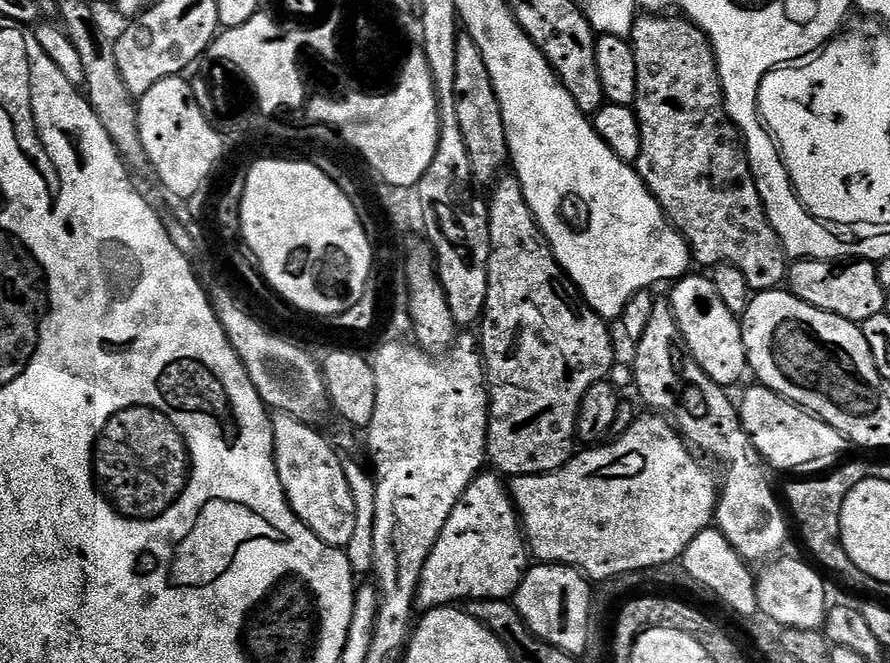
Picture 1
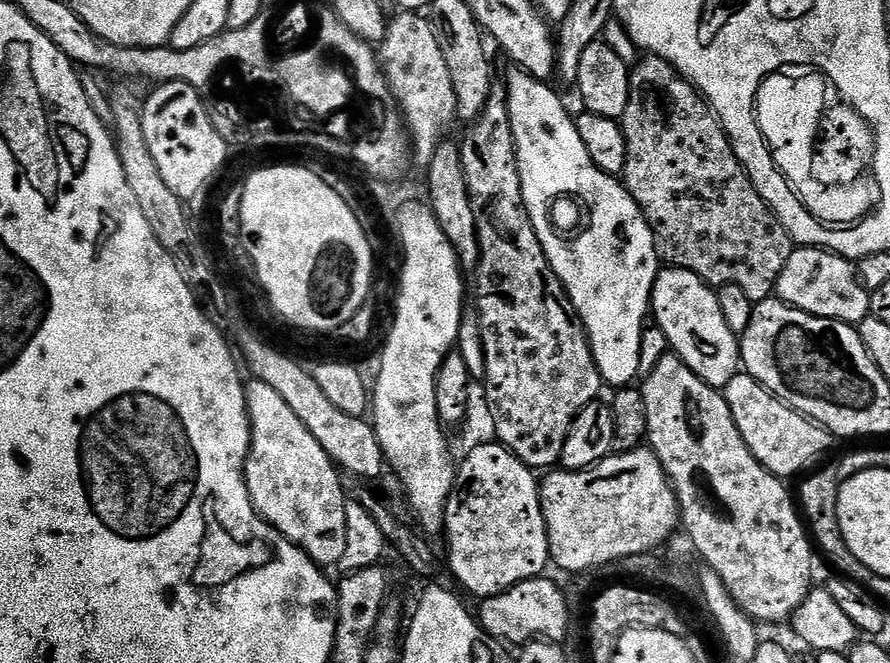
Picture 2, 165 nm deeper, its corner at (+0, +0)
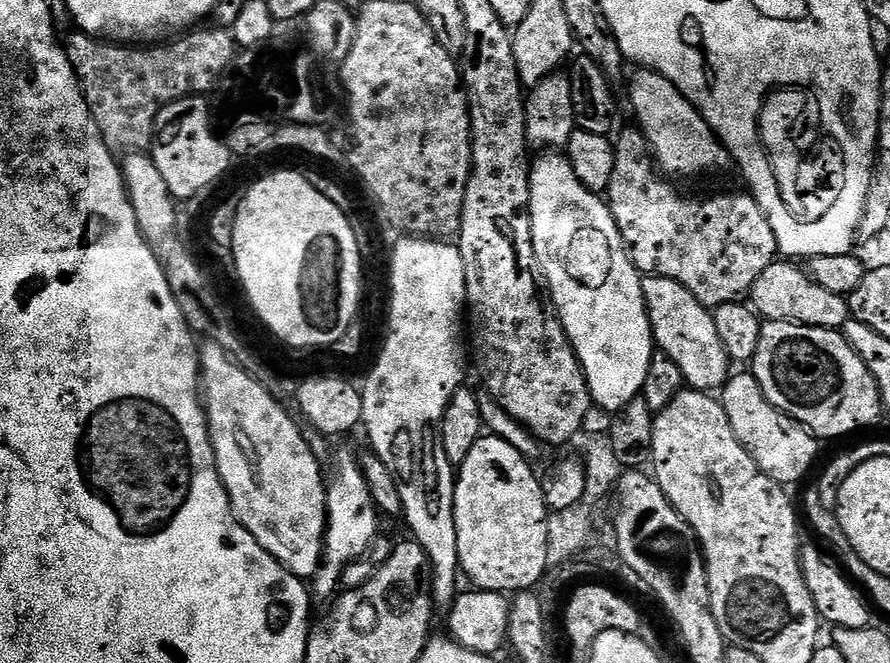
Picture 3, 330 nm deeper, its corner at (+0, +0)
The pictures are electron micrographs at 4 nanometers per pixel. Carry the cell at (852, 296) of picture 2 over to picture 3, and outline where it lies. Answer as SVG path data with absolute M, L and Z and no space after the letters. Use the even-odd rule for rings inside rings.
M777 258L762 275L758 282L754 282L750 293L750 304L765 321L777 320L791 324L805 324L815 328L843 329L850 318L848 302L845 297L830 294L830 290L814 282L803 267L796 262L789 262L784 258Z

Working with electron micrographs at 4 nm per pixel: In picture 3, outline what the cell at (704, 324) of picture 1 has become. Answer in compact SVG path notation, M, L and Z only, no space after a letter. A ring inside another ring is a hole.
M644 276L642 294L652 323L655 347L678 362L678 370L682 370L685 385L706 393L723 389L724 381L730 375L730 361L722 346L722 338L718 338L718 326L714 326L712 312L704 308L702 302L698 302L698 298L686 290L686 286L670 278Z

